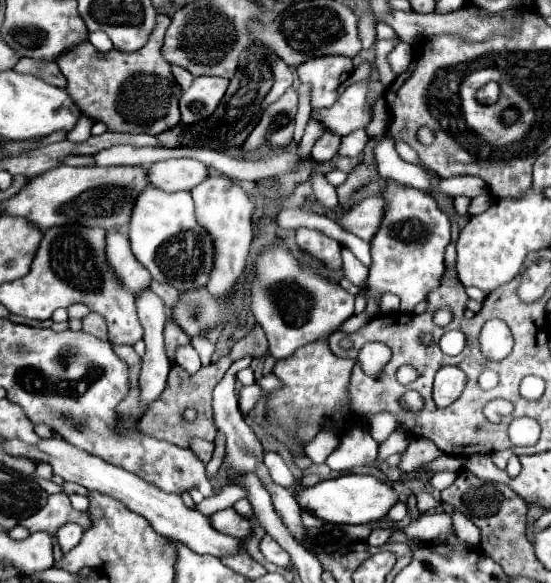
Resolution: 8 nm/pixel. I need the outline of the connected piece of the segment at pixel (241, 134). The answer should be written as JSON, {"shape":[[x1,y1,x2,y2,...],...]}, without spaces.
{"shape":[[251,45,239,57,239,71,229,83,227,93,223,95,219,107,209,119,199,123,177,123,175,127,155,135,161,147,175,149,175,147,209,147,209,149,237,149,245,143,247,135,259,123,267,105,275,103,293,83,291,69,265,45]]}

